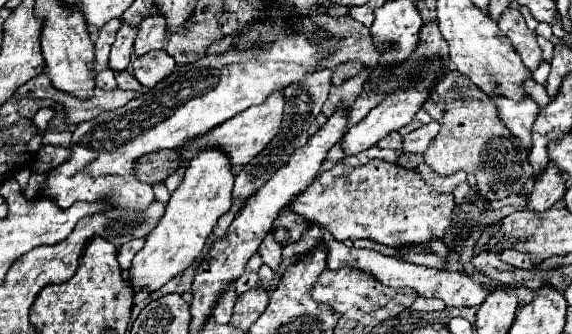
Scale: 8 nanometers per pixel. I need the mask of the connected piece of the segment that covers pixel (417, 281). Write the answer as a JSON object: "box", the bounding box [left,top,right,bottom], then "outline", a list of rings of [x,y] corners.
{"box":[324,240,490,306],"outline":[[[328,240],[328,242],[324,242],[324,246],[326,246],[326,254],[328,254],[326,258],[328,258],[330,270],[338,270],[338,268],[362,270],[362,272],[374,276],[384,286],[414,288],[418,292],[418,296],[440,298],[440,300],[444,300],[446,306],[480,306],[490,292],[484,286],[480,286],[478,282],[474,282],[464,272],[448,272],[448,270],[436,270],[436,268],[428,268],[428,266],[416,266],[416,264],[410,264],[404,260],[382,256],[380,252],[374,252],[374,250],[358,250],[354,246],[348,248],[344,242],[338,242],[338,240]]]}

